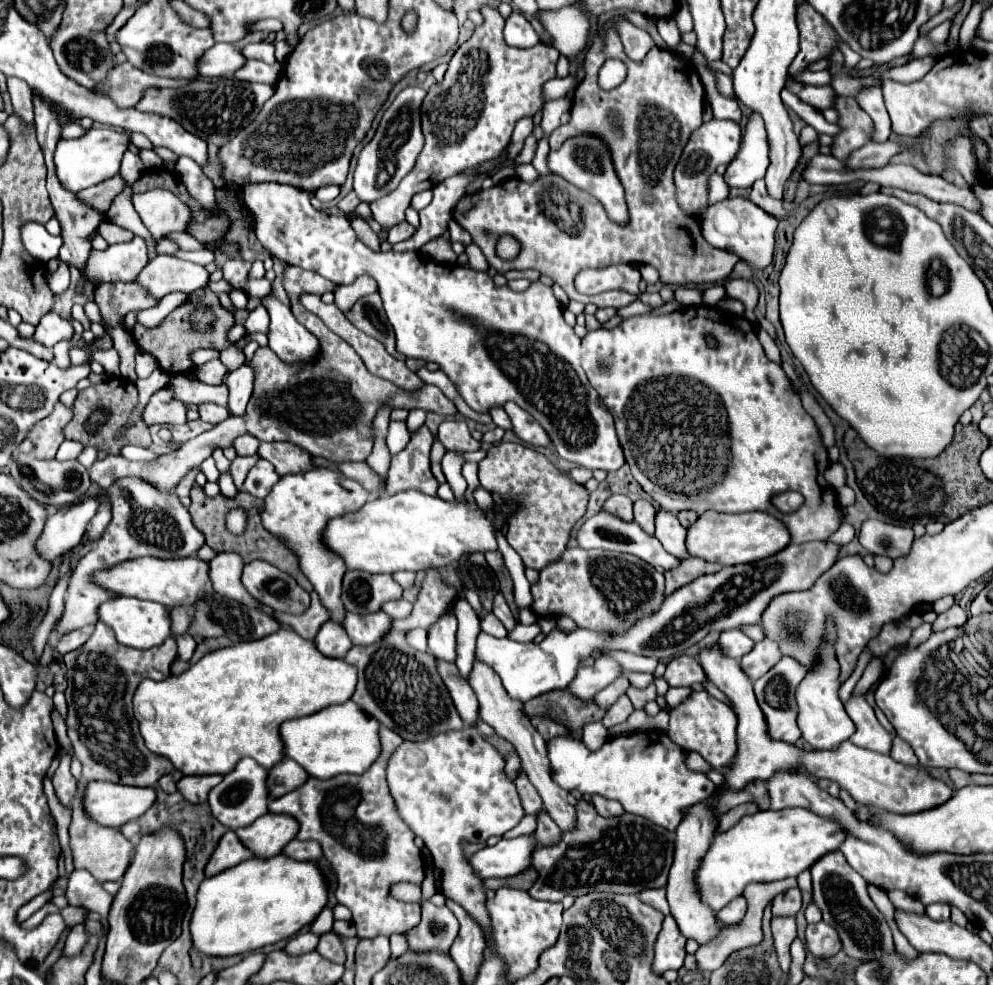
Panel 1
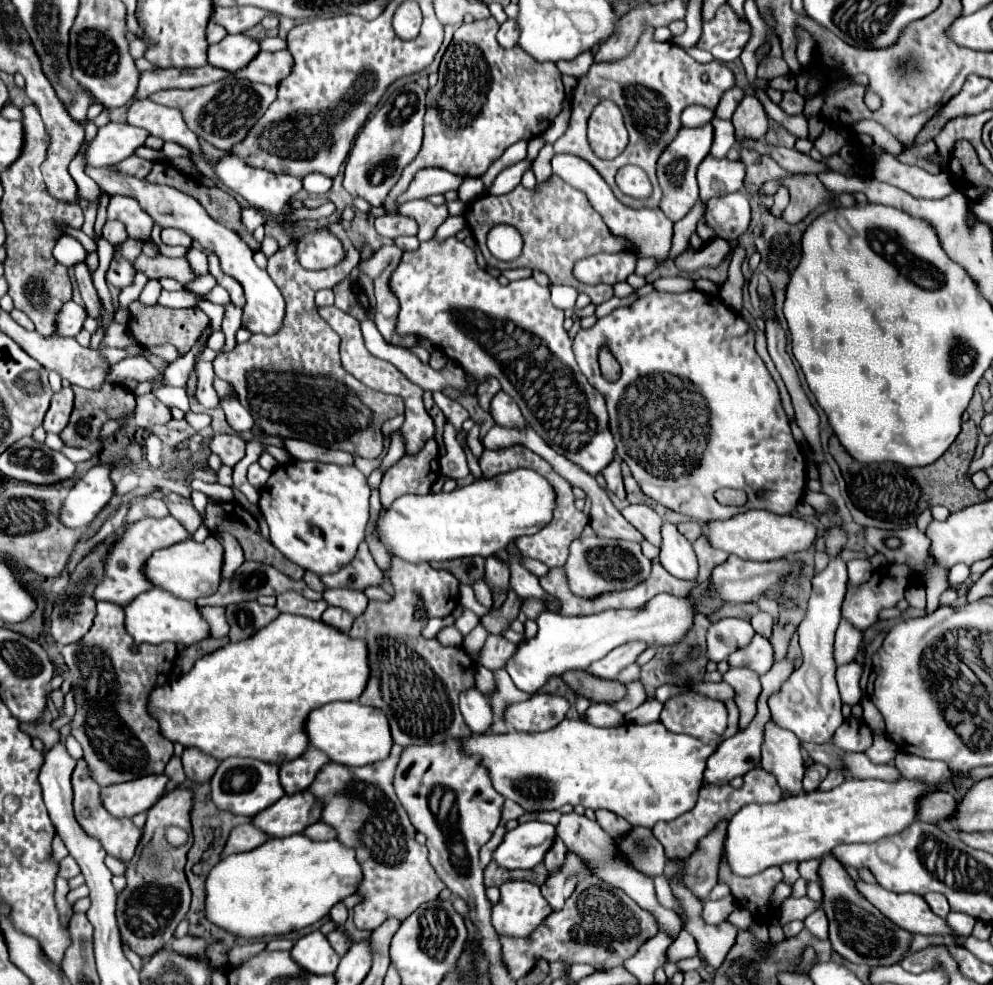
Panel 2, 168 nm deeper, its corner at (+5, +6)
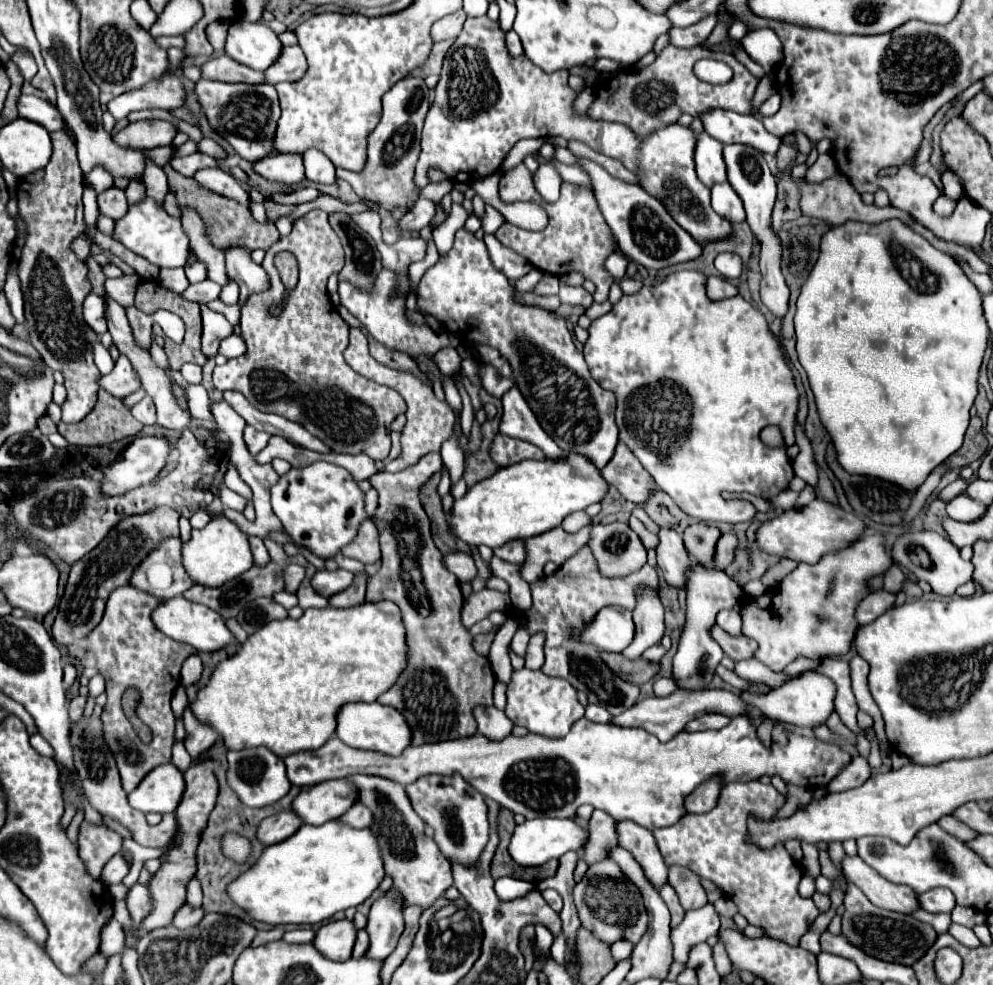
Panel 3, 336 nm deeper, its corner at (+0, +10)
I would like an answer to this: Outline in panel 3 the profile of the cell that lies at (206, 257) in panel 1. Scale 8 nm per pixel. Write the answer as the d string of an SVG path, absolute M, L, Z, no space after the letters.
M129 182L129 186L125 188L125 196L127 196L127 202L129 204L135 204L135 202L147 198L145 186L143 184L137 184L137 182Z

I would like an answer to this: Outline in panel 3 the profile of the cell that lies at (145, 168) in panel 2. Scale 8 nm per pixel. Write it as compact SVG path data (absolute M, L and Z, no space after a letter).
M165 146L165 148L147 150L147 152L143 152L143 154L145 154L145 158L153 160L157 166L165 166L165 164L171 160L171 152L173 152L173 146Z

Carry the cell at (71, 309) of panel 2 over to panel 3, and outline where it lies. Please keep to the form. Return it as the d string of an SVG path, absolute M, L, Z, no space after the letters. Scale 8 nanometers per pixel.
M89 294L83 302L83 320L85 324L95 330L95 334L103 334L107 330L105 318L103 318L103 296Z

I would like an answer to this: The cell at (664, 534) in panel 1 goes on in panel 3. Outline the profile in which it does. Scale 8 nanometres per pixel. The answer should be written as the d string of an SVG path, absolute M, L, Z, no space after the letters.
M691 560L691 568L685 580L685 594L687 594L687 618L685 618L685 630L681 634L677 654L673 658L673 678L679 682L679 688L701 690L709 686L709 682L713 680L715 668L723 658L721 646L711 636L711 628L715 626L715 616L721 610L733 608L737 602L741 602L743 590L725 572L707 568Z

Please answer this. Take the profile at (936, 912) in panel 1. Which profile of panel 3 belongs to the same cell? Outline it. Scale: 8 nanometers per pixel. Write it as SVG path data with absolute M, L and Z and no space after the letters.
M939 888L939 890L929 890L919 894L919 902L921 908L933 914L941 914L941 912L951 912L955 908L955 898L951 894L951 890L947 888Z

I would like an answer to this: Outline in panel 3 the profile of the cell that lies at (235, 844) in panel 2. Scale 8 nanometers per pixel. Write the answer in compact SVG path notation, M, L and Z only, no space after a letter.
M285 810L285 812L265 818L257 828L257 838L263 846L277 844L277 842L283 842L285 838L289 838L291 834L295 834L301 824L303 822L291 810Z

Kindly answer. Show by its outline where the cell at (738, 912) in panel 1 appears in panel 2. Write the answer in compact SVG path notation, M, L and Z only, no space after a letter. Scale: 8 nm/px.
M726 896L718 902L712 902L712 900L706 900L704 902L704 908L702 908L702 920L710 926L718 924L718 922L724 922L732 912L736 910L736 902L732 896Z

